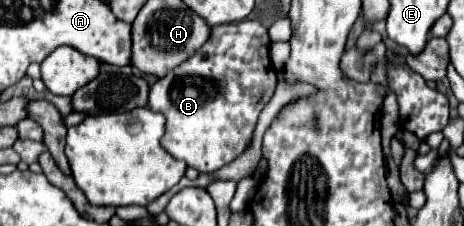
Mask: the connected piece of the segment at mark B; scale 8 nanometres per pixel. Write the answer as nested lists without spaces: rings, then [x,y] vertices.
[[[251,19],[211,27],[211,37],[207,39],[207,43],[199,51],[195,51],[191,59],[169,71],[151,87],[149,107],[167,117],[165,135],[161,143],[175,159],[183,159],[189,167],[195,167],[199,173],[213,173],[237,159],[245,151],[255,131],[259,113],[273,97],[277,85],[267,45],[267,29]]]

